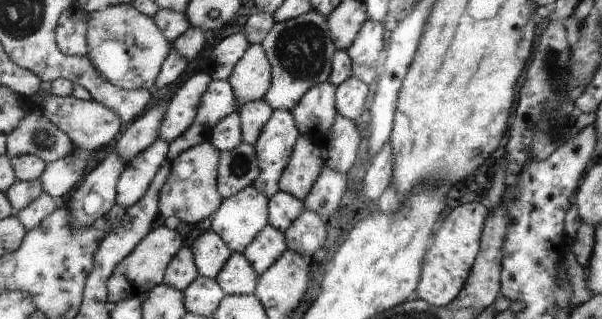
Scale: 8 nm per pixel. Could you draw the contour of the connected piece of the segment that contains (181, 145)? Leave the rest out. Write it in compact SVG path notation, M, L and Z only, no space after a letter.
M212 80L201 96L193 124L179 138L169 143L166 160L172 162L186 149L210 140L217 125L239 110L241 102L231 84L228 81Z

